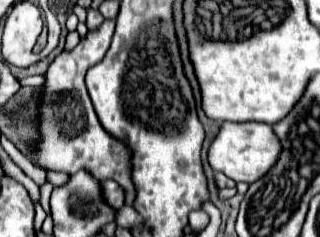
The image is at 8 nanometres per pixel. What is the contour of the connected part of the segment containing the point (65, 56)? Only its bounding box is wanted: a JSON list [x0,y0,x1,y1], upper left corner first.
[28,19,134,205]

